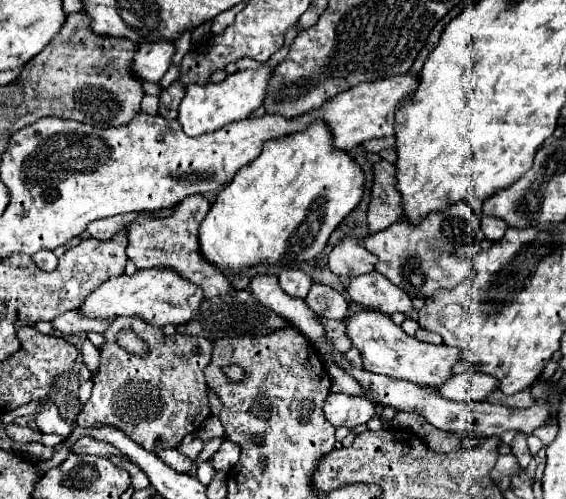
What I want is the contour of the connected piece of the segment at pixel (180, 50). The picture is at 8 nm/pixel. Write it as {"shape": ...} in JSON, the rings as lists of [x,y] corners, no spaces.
{"shape":[[[186,31],[175,41],[176,52],[172,58],[172,65],[179,65],[183,57],[191,50],[191,32]]]}

